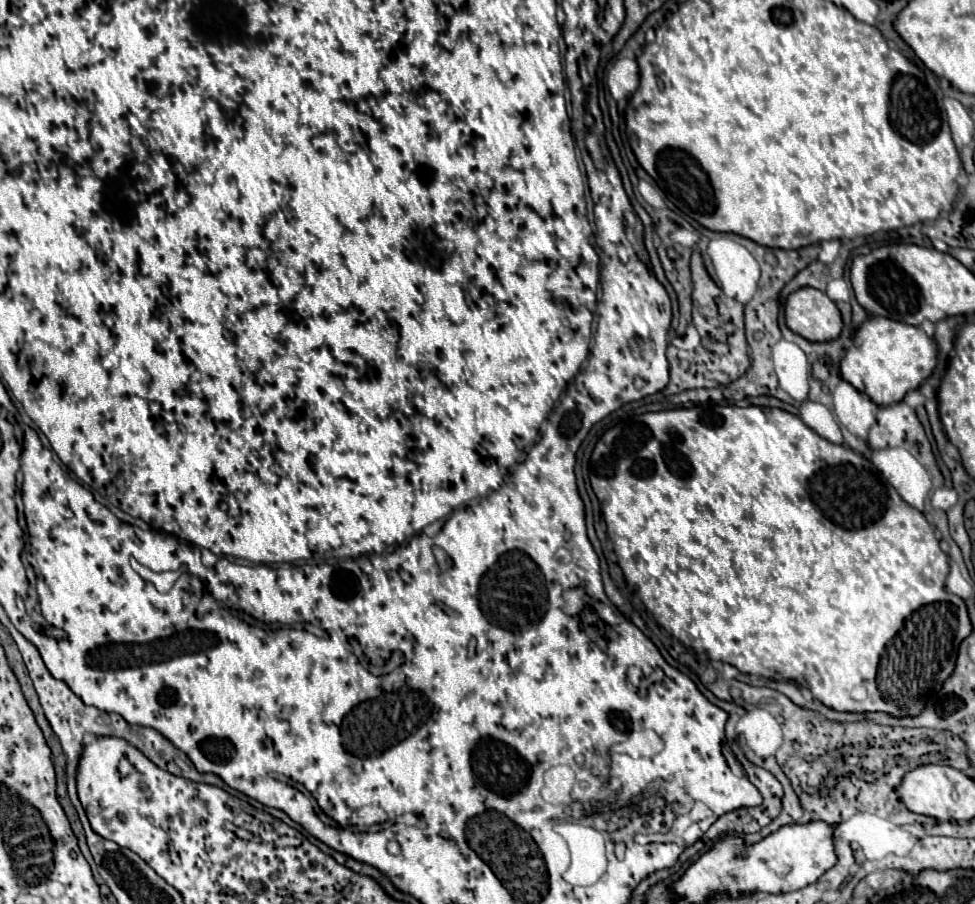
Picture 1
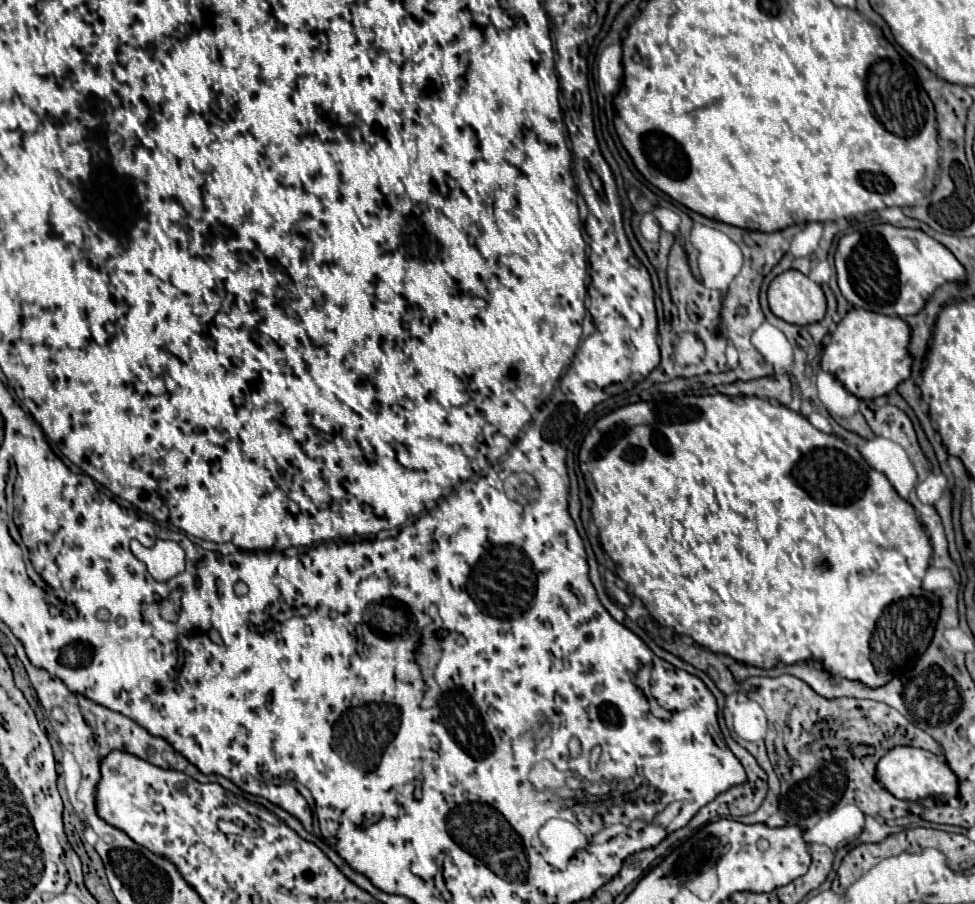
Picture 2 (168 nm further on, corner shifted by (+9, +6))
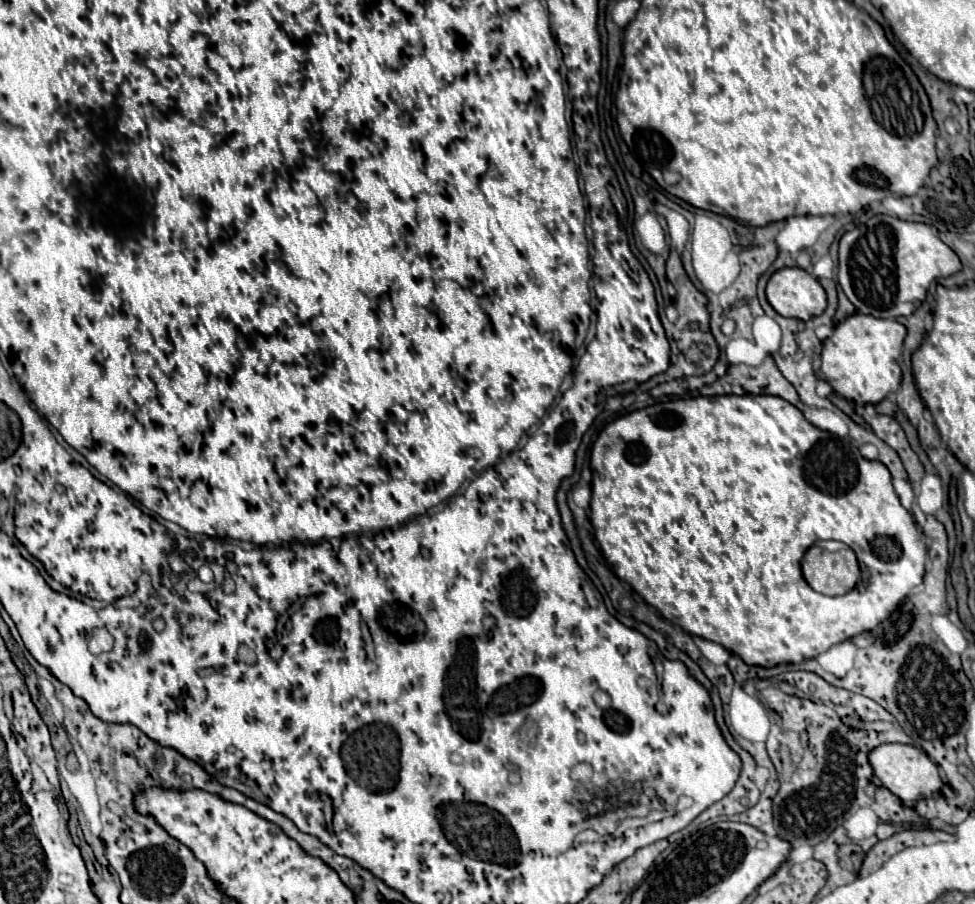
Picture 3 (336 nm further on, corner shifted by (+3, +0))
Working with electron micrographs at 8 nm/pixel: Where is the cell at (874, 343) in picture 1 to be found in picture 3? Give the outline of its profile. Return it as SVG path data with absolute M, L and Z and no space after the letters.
M854 313L836 325L832 337L824 341L820 355L820 373L832 389L854 403L880 403L900 385L900 355L906 327L896 319L878 319Z

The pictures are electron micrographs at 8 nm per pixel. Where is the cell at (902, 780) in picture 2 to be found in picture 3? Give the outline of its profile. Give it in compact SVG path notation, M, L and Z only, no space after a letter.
M882 743L868 753L868 761L874 769L874 775L880 779L880 783L898 795L904 803L908 801L918 801L924 797L932 797L932 793L938 793L940 787L944 785L936 765L930 761L930 757L912 745L902 745L902 743Z

